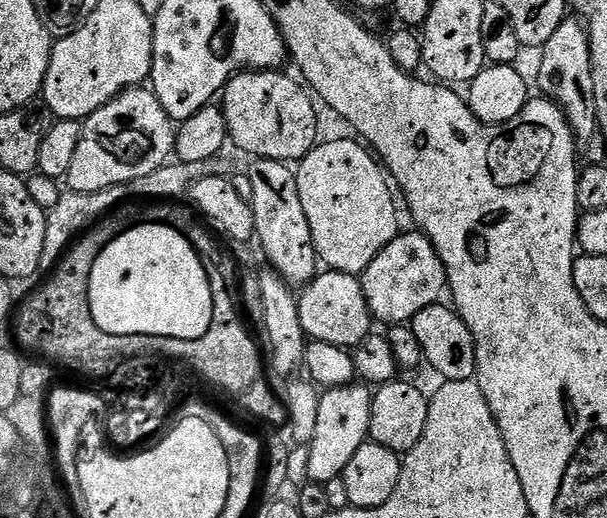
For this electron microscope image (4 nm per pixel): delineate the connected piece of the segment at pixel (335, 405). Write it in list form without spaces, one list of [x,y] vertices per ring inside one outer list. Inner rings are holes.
[[[365,385],[357,386],[331,387],[320,396],[315,437],[311,438],[308,445],[307,457],[308,478],[314,484],[324,485],[327,481],[342,478],[351,457],[355,457],[356,451],[359,450],[359,445],[369,439],[373,391]]]

